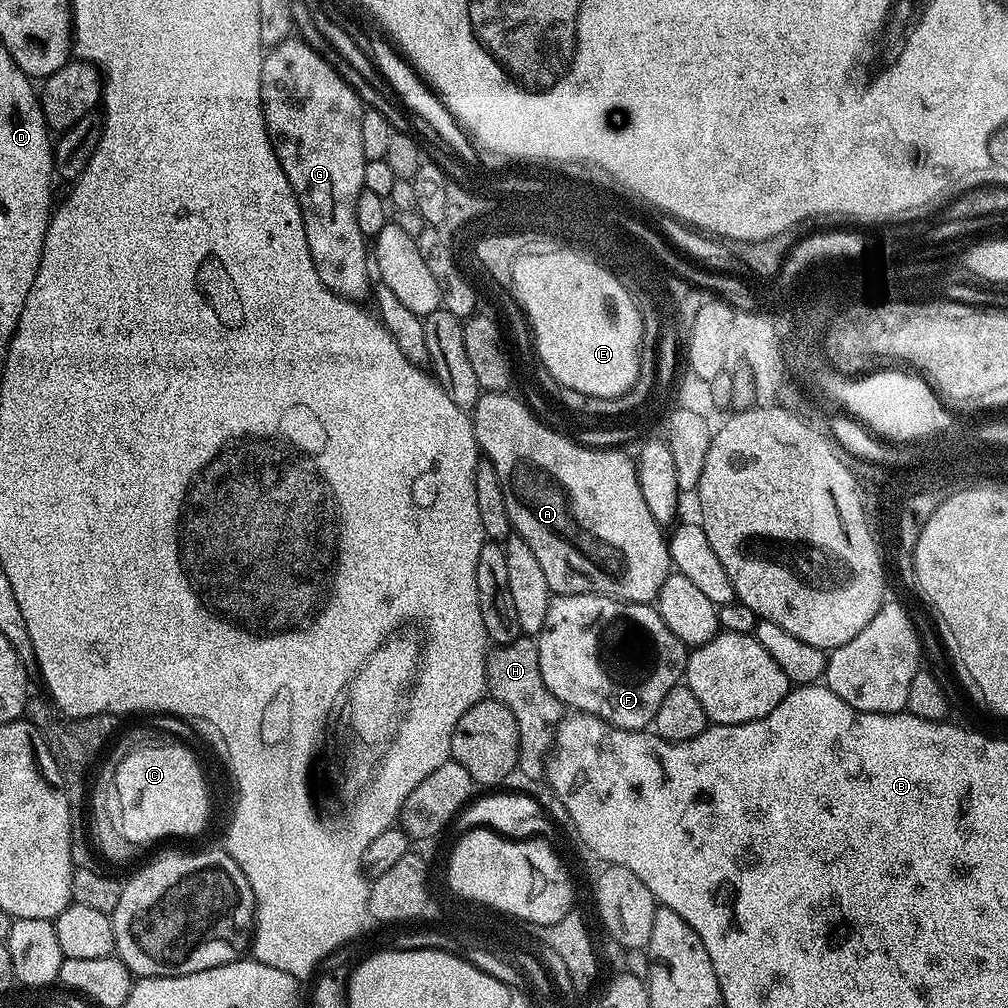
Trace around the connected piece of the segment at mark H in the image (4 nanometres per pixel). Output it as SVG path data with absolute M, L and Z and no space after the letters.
M521 634L514 642L493 647L489 651L486 662L486 682L488 683L487 695L493 700L502 702L502 706L506 706L506 710L510 710L510 714L514 714L514 722L518 722L519 775L529 776L532 780L536 780L540 776L541 779L545 775L546 761L556 738L556 727L564 719L566 708L558 698L554 698L554 694L550 694L546 682L542 682L542 670L538 666L538 650L535 639Z

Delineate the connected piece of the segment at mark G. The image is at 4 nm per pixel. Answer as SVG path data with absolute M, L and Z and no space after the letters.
M293 38L267 49L262 62L262 86L260 97L264 103L264 121L272 149L290 182L300 203L304 219L306 242L310 246L310 258L318 278L324 287L334 290L347 300L363 301L369 295L370 252L364 249L366 238L358 230L356 198L364 188L364 151L360 137L362 106L360 96L307 44Z

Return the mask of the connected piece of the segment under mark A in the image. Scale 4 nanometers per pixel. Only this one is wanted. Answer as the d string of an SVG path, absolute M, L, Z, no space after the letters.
M505 390L481 394L475 408L470 412L472 429L476 435L479 451L492 463L498 474L498 482L502 486L502 494L506 498L506 510L515 535L521 536L526 542L526 546L530 546L534 558L538 558L542 570L546 573L546 582L550 582L552 593L558 596L569 596L583 592L596 592L599 596L612 596L616 600L628 600L632 604L652 604L658 590L662 590L662 582L670 574L672 559L668 553L665 529L654 518L654 514L650 514L650 509L642 498L642 489L638 487L635 459L624 452L616 452L618 450L615 447L578 446L575 439L560 440L562 436L559 431L550 430L544 421L537 419L535 413L519 395L511 396L510 393L511 391Z

